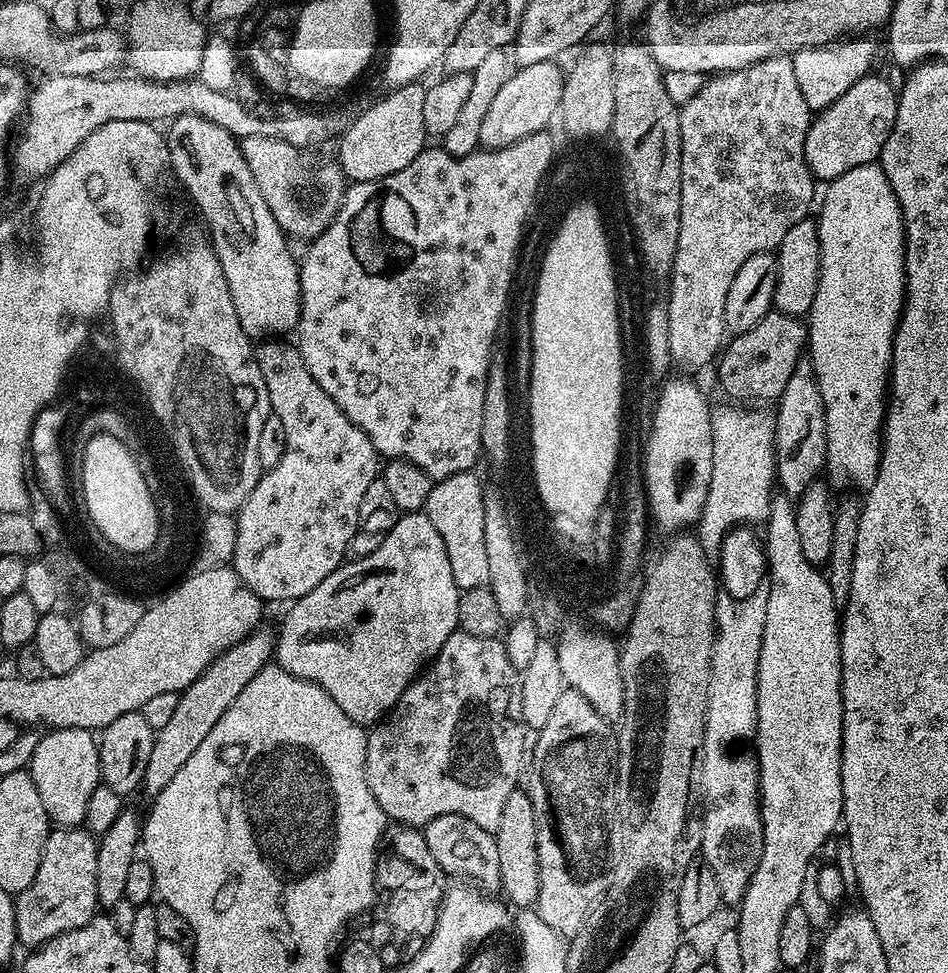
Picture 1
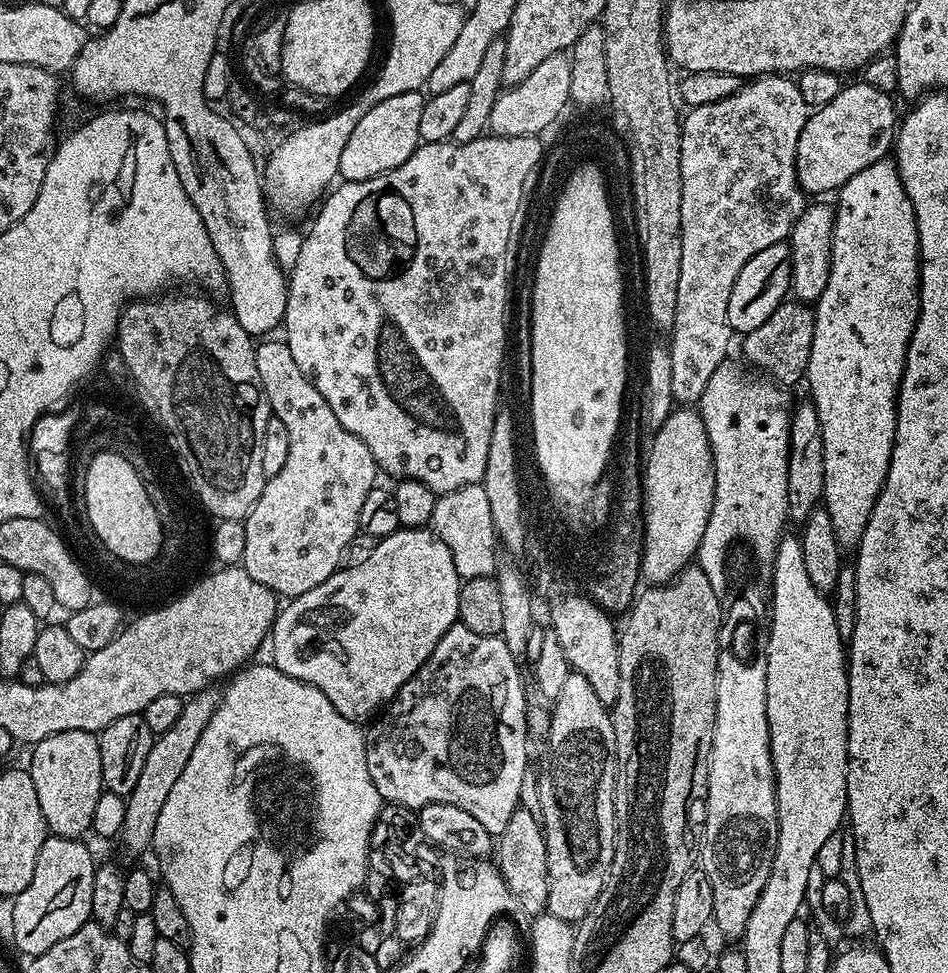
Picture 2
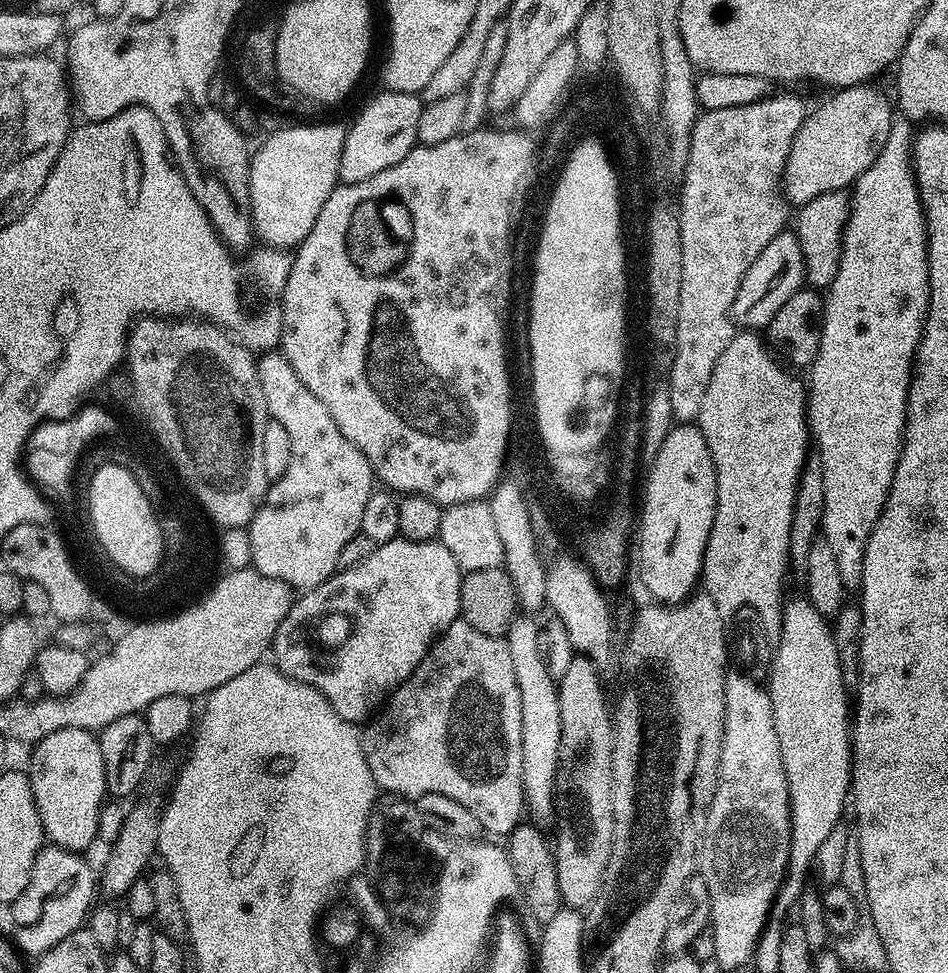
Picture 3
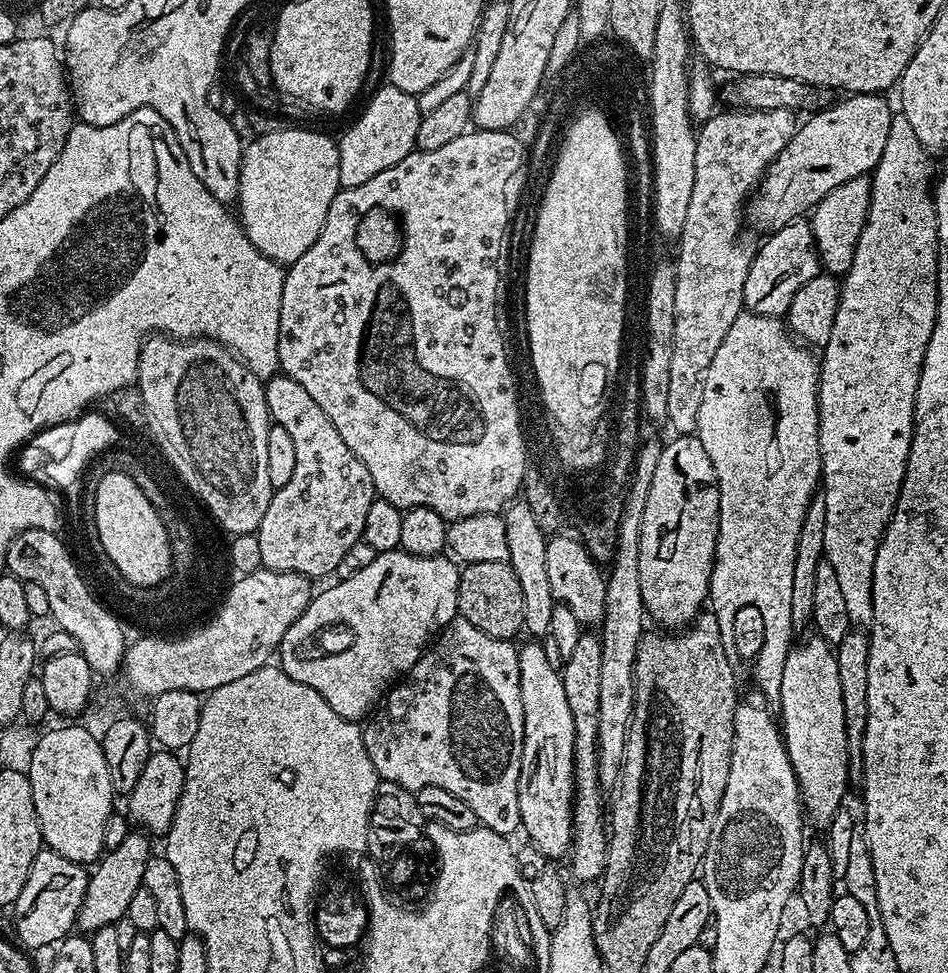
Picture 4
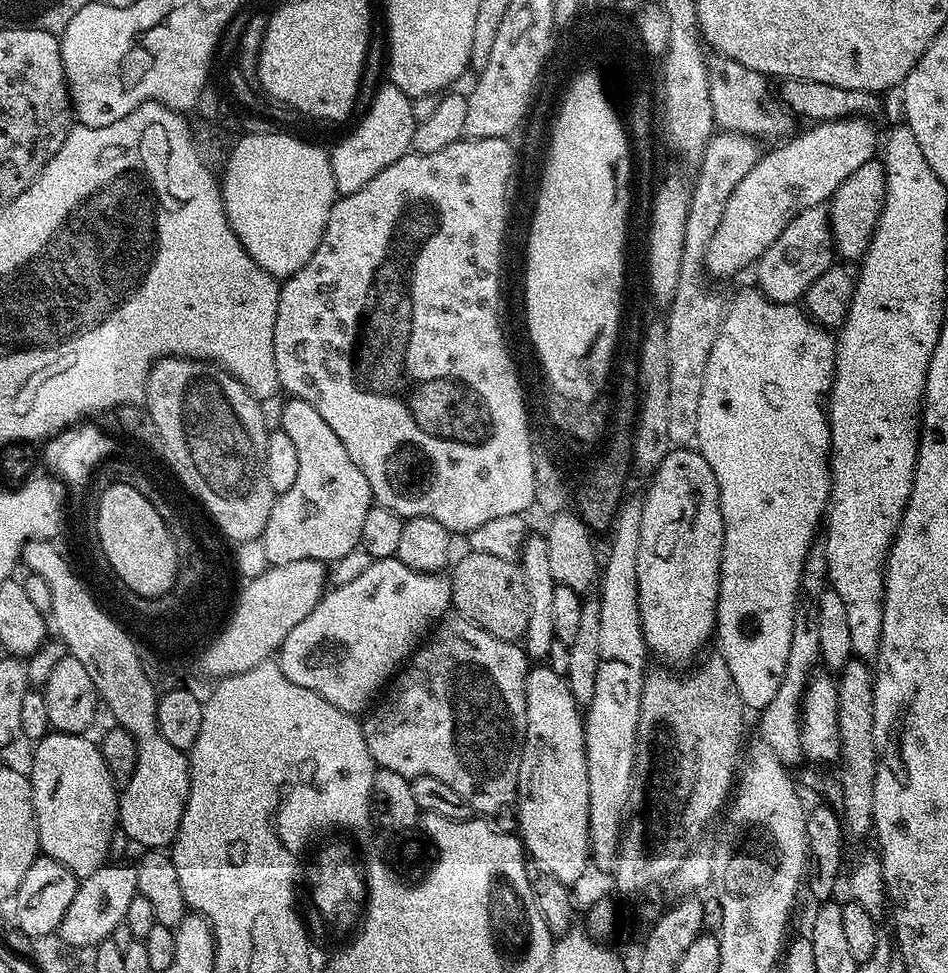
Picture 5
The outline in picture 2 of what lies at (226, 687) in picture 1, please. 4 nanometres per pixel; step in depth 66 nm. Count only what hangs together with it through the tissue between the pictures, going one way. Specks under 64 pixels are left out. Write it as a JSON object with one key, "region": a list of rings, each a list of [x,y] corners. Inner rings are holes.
{"region":[[[215,687],[203,688],[200,692],[194,692],[185,699],[182,706],[182,714],[178,714],[178,719],[174,721],[174,726],[170,730],[159,733],[153,739],[150,746],[150,754],[146,754],[146,762],[142,765],[142,774],[138,778],[138,783],[134,785],[134,790],[126,798],[126,822],[122,822],[122,830],[119,839],[124,840],[124,848],[128,852],[148,852],[152,847],[154,838],[154,826],[158,823],[158,814],[162,814],[162,805],[166,802],[174,782],[178,782],[178,777],[182,775],[182,770],[186,770],[186,762],[190,762],[190,754],[194,754],[194,746],[198,746],[198,738],[202,738],[202,730],[210,723],[210,718],[214,718],[214,710],[220,705],[221,693],[215,692]]]}

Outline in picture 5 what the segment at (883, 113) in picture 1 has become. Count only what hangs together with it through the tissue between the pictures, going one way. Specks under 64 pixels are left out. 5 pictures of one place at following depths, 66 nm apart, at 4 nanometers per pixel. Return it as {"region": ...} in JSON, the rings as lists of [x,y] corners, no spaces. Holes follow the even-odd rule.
{"region":[[[863,116],[822,120],[780,142],[785,144],[769,152],[767,149],[750,174],[734,186],[734,194],[730,194],[726,210],[722,210],[722,222],[718,222],[718,230],[714,230],[714,238],[710,238],[704,251],[705,273],[709,277],[732,276],[743,268],[751,269],[774,238],[778,238],[802,210],[827,205],[838,186],[842,186],[862,162],[877,155],[876,128],[870,121]]]}

